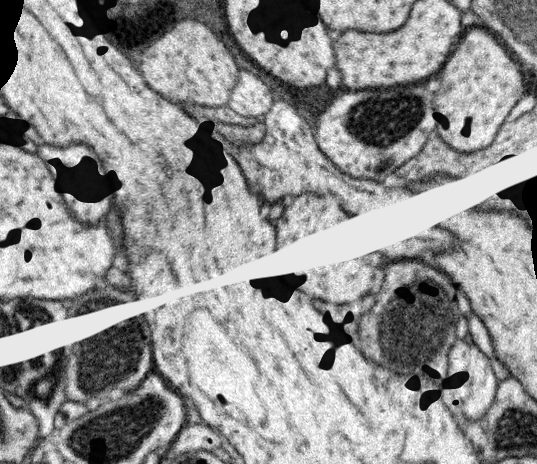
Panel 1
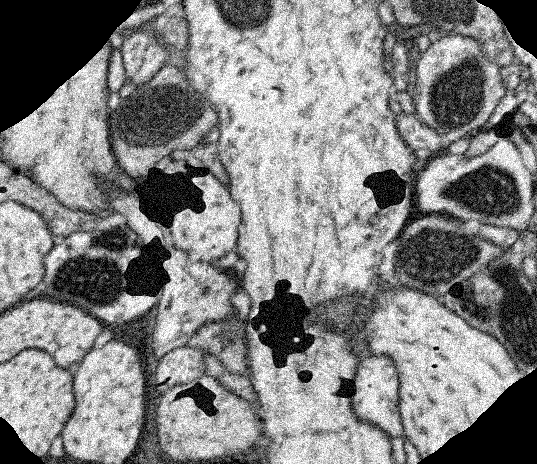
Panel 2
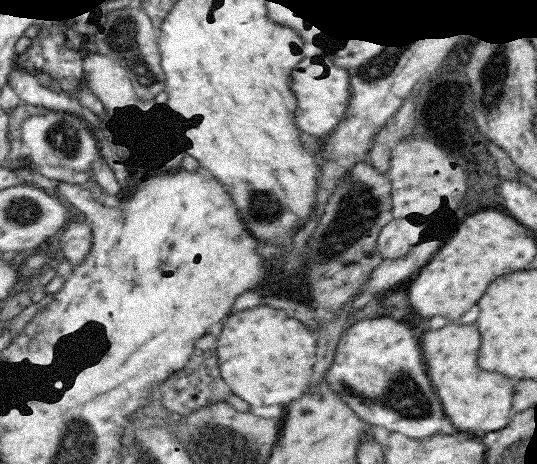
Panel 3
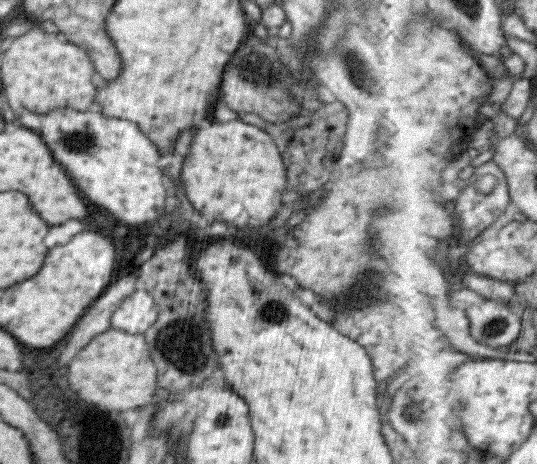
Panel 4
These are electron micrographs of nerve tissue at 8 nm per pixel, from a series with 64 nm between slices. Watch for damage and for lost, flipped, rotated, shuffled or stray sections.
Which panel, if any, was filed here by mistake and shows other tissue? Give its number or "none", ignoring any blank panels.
none

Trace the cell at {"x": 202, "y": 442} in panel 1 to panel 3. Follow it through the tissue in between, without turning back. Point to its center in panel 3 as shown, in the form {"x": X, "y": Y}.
{"x": 79, "y": 239}

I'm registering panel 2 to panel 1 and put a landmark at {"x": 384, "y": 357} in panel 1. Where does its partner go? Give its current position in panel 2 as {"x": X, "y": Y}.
{"x": 201, "y": 114}

